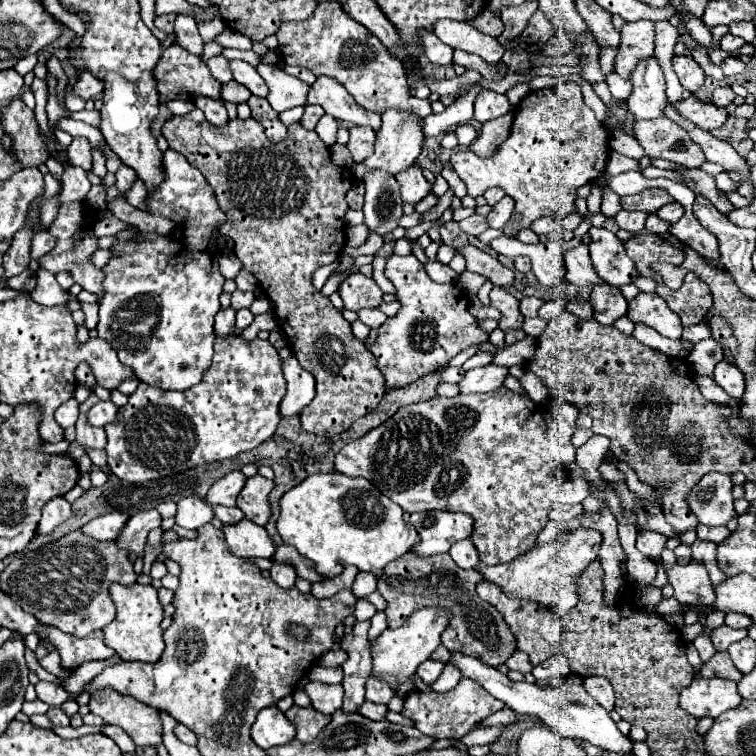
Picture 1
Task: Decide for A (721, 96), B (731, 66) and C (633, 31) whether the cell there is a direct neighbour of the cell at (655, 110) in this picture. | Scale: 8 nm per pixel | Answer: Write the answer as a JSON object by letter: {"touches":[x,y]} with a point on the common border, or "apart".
{"A":"apart","B":"apart","C":{"touches":[638,64]}}

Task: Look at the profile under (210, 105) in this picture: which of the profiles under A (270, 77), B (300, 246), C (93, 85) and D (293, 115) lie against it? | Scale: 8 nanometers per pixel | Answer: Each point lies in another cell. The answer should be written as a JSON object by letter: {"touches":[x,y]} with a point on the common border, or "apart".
{"A":"apart","B":{"touches":[208,121]},"C":"apart","D":"apart"}

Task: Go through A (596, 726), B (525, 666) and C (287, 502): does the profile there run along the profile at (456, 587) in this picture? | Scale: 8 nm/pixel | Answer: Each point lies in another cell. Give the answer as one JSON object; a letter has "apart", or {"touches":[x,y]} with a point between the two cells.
{"A":{"touches":[478,659]},"B":{"touches":[511,655]},"C":{"touches":[392,561]}}

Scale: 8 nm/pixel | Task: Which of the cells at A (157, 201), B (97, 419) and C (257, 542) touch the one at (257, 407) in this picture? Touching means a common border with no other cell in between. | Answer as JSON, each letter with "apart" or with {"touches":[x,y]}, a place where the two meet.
{"A":{"touches":[189,387]},"B":{"touches":[112,421]},"C":"apart"}

